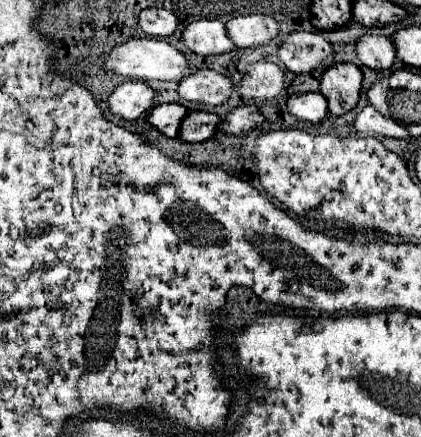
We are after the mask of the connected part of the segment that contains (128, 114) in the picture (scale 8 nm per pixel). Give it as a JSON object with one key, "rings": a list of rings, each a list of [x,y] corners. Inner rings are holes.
{"rings":[[[140,80],[122,82],[108,98],[108,110],[128,122],[140,118],[152,108],[154,92]]]}

